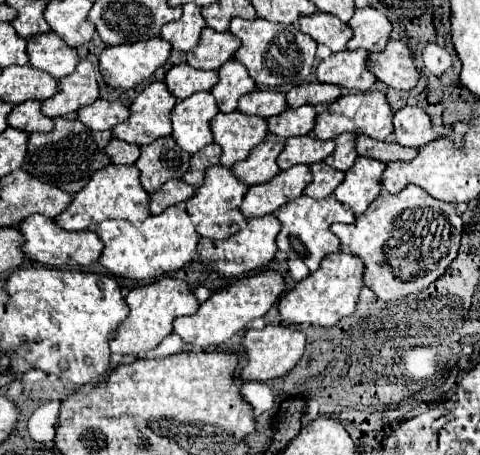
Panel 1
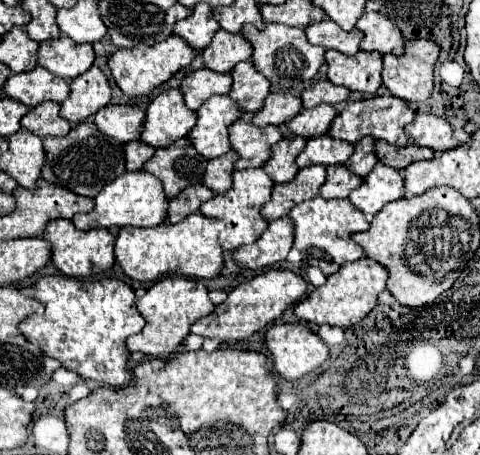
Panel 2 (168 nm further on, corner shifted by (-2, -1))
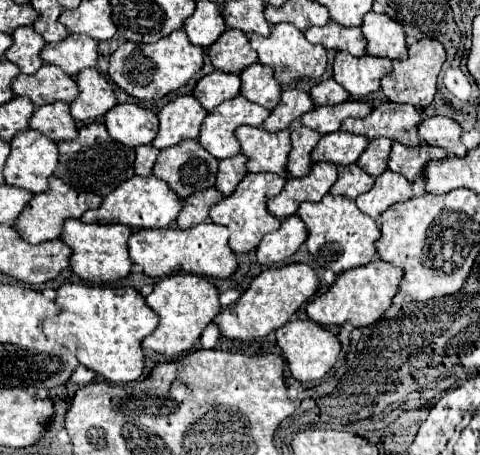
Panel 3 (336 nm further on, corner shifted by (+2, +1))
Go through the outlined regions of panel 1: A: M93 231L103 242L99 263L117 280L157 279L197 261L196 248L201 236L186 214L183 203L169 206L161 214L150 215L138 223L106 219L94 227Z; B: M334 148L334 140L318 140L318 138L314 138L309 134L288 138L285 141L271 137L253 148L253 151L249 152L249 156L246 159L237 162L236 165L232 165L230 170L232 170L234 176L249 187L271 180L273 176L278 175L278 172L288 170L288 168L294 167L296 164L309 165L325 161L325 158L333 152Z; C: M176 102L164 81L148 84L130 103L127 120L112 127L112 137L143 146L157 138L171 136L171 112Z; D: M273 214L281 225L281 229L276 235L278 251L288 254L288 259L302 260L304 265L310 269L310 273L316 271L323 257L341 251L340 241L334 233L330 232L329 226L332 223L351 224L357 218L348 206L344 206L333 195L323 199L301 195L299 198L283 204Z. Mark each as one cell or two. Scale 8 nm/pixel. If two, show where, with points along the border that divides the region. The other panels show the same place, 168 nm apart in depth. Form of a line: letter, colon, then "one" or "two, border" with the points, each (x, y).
A: one
B: two, border (285, 141), (276, 156), (276, 164), (280, 171)
C: one
D: one

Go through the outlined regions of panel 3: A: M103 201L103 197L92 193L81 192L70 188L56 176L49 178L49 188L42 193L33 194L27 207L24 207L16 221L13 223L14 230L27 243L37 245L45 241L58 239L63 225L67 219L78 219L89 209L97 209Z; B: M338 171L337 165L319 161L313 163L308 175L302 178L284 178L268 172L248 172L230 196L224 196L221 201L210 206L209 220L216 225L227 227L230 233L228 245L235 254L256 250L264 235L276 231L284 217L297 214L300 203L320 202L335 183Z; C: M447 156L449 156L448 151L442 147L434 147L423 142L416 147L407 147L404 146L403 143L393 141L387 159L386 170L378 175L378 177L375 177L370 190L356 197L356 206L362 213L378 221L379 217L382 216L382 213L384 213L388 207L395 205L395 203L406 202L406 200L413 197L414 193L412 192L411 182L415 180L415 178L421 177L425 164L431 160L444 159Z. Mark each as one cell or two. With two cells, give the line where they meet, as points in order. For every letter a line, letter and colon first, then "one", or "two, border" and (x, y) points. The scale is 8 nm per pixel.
A: one
B: two, border (287, 178), (282, 188), (266, 202), (267, 210), (280, 220)
C: two, border (386, 168), (403, 174), (411, 181)

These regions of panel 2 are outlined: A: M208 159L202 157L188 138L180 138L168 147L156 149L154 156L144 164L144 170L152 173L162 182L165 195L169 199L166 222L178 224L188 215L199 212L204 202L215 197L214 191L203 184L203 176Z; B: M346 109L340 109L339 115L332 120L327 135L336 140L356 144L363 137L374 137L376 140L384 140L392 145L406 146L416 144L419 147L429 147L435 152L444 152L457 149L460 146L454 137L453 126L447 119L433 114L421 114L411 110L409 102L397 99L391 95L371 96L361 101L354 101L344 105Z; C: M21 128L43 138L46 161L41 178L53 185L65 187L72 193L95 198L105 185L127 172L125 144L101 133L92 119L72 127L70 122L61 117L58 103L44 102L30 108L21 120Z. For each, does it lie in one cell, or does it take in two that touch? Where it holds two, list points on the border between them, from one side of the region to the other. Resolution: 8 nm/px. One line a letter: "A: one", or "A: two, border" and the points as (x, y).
A: two, border (202, 184), (190, 184), (169, 200)
B: two, border (416, 111), (413, 119), (404, 128), (410, 142)
C: two, border (73, 128), (63, 136), (46, 135), (43, 138)

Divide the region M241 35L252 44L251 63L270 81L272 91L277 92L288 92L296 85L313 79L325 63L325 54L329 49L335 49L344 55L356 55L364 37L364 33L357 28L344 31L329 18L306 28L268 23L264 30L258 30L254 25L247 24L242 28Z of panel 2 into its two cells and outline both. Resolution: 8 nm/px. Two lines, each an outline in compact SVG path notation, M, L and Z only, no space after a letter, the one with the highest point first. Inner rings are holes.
M329 18L320 21L320 23L308 25L304 28L304 32L311 45L322 46L327 50L335 49L350 56L356 55L360 51L361 41L364 37L364 33L361 33L357 28L353 31L344 31Z
M268 23L264 30L258 30L254 25L247 24L242 28L241 35L252 44L251 63L270 81L272 91L288 92L296 85L310 81L325 63L327 49L311 45L306 38L304 28Z

